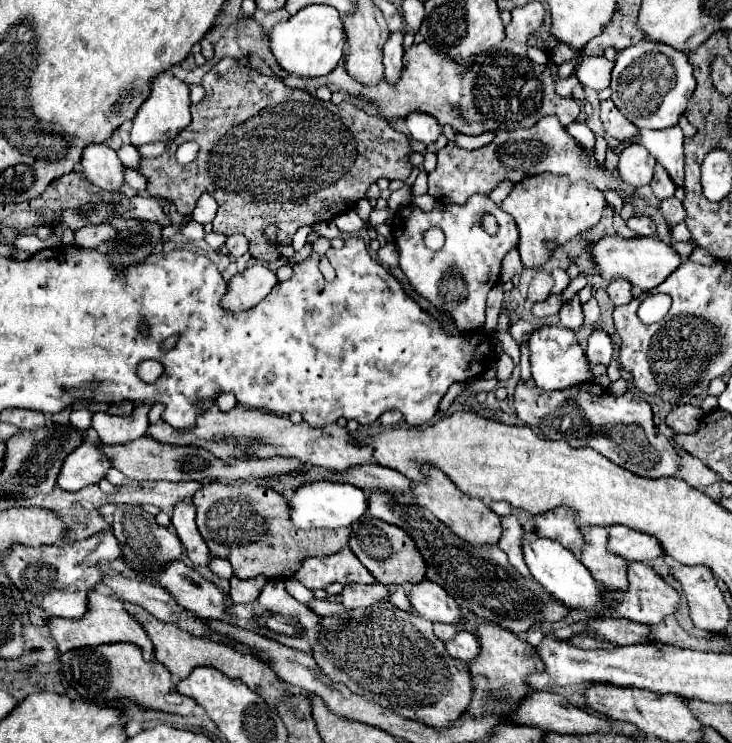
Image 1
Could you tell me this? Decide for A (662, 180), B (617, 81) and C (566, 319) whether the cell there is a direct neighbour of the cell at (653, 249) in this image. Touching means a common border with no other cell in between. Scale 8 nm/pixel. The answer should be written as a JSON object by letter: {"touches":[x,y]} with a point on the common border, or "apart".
{"A":"apart","B":"apart","C":"apart"}

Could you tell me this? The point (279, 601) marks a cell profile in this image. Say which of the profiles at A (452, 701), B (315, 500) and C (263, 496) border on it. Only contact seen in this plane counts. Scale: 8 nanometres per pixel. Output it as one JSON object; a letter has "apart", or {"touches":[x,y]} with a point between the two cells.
{"A":{"touches":[318,634]},"B":"apart","C":{"touches":[277,579]}}

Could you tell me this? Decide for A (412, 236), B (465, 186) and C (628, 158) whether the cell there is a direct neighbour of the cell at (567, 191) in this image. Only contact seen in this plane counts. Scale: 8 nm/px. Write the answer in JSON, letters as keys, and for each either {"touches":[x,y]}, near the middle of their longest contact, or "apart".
{"A":{"touches":[514,222]},"B":{"touches":[560,177]},"C":"apart"}

